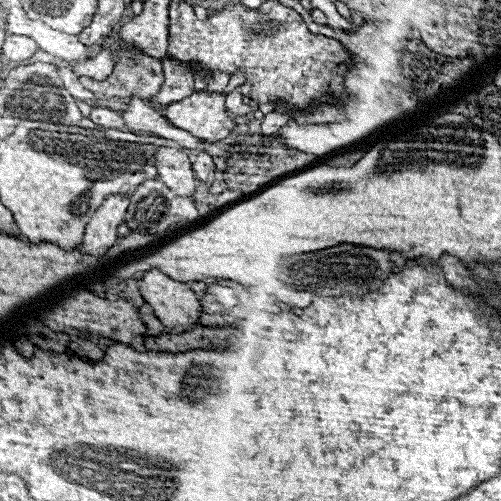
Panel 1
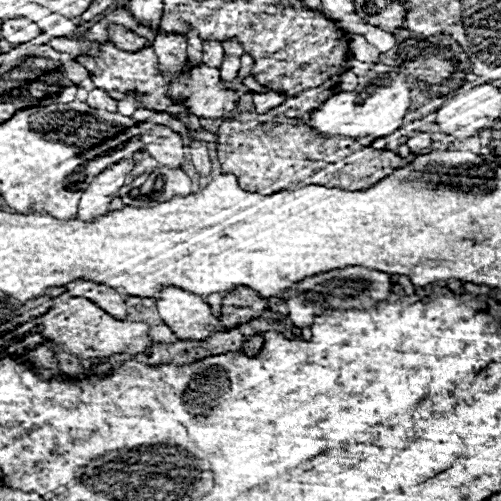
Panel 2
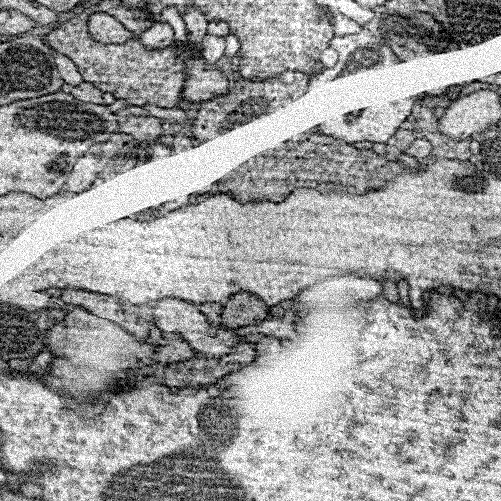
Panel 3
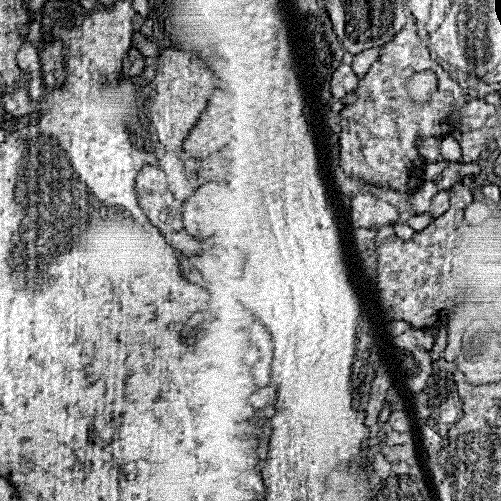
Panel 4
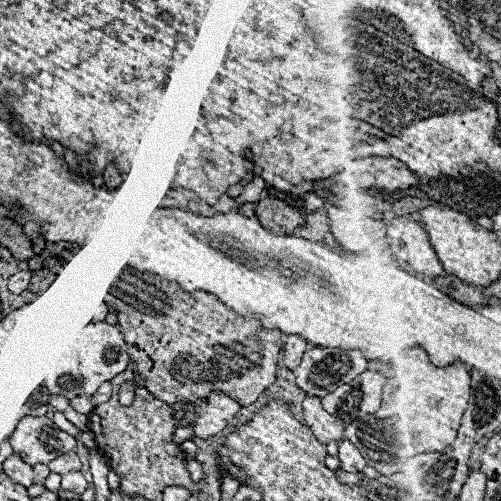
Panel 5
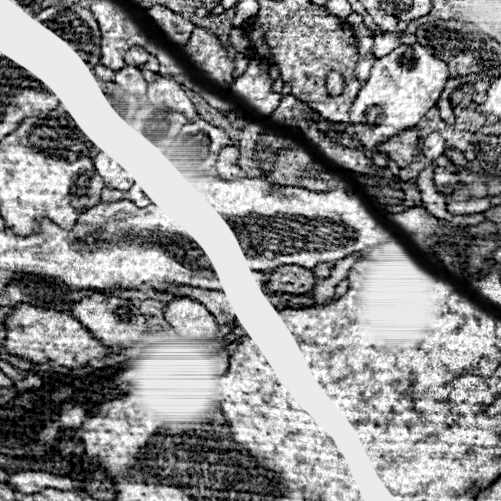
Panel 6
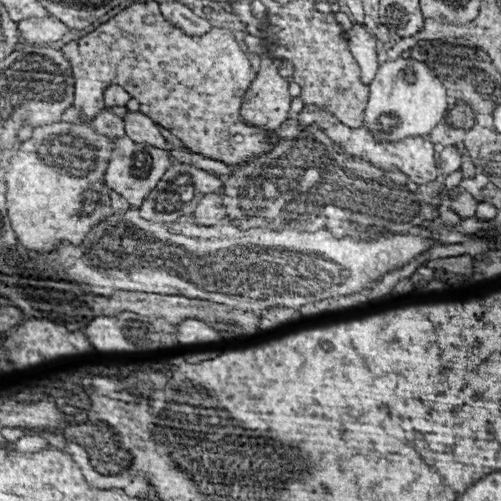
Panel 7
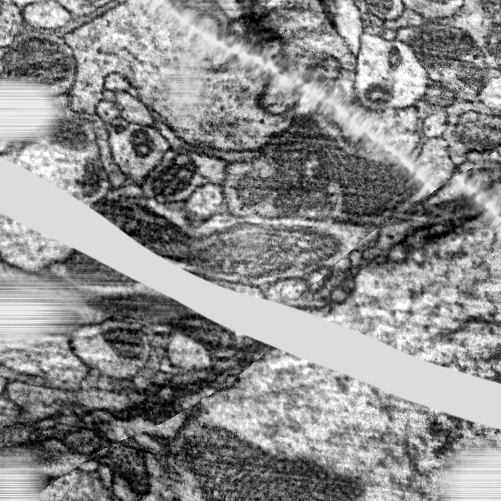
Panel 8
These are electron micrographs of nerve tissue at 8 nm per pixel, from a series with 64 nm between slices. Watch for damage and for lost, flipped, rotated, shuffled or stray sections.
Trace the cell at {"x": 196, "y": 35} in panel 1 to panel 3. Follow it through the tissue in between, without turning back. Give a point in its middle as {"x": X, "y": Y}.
{"x": 278, "y": 29}

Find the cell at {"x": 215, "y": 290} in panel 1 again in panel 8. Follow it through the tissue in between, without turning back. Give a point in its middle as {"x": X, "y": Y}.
{"x": 288, "y": 293}

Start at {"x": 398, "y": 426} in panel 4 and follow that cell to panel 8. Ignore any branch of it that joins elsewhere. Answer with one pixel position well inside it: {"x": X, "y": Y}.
{"x": 435, "y": 125}

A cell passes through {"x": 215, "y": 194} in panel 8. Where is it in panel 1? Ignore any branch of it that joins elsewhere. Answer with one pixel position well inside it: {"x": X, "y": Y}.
{"x": 205, "y": 168}

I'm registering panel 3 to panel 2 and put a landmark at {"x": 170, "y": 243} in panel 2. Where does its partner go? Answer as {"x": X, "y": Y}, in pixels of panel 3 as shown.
{"x": 166, "y": 254}

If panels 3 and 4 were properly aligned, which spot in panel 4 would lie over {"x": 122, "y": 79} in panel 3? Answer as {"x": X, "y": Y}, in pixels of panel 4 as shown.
{"x": 367, "y": 111}

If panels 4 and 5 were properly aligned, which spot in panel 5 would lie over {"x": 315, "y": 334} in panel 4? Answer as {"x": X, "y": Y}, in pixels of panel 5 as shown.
{"x": 183, "y": 251}

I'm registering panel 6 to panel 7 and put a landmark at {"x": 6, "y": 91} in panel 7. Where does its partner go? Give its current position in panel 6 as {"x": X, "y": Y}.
{"x": 1, "y": 79}

